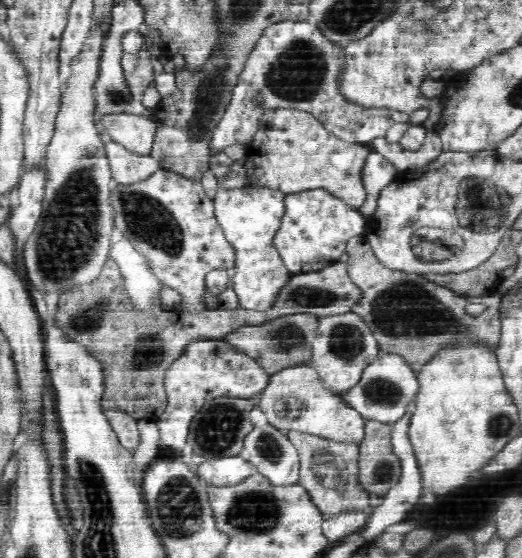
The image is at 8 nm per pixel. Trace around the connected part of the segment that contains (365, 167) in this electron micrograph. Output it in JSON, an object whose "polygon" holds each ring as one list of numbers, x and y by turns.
{"polygon":[[370,146,371,152,368,154,364,164,362,164,362,184,367,190,366,202,361,207,362,215,368,216,375,210,375,199,378,196,378,192,390,184,391,180,398,173,394,169,394,165,386,159,382,154,374,151,374,148]]}

